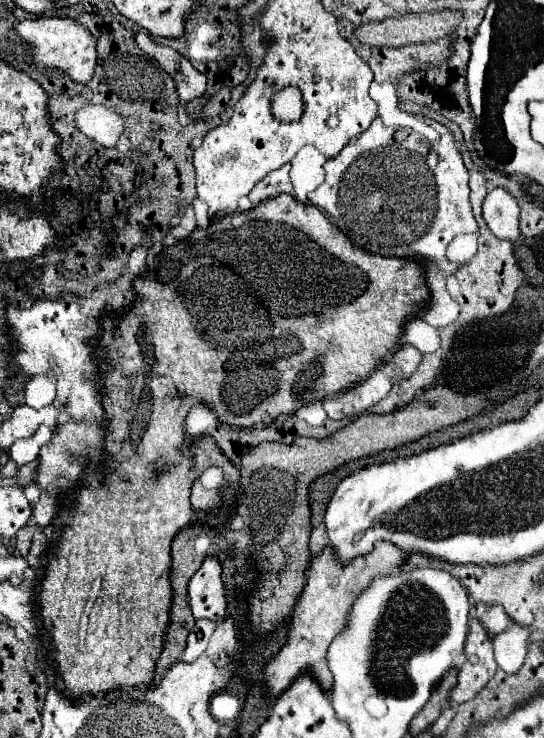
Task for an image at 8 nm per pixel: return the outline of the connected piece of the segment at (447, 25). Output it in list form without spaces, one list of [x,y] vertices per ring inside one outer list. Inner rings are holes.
[[[440,11],[428,15],[406,15],[398,19],[384,19],[384,21],[370,21],[360,25],[354,35],[370,45],[412,45],[412,43],[426,43],[446,37],[458,23],[460,13]]]

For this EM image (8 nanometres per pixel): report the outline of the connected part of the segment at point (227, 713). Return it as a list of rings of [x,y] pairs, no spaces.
[[[227,692],[215,694],[210,702],[210,712],[217,721],[236,719],[240,709],[240,702]]]

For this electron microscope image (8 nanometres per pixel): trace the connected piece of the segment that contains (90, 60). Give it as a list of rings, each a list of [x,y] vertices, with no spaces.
[[[38,17],[38,19],[24,19],[16,25],[18,35],[28,41],[34,49],[34,63],[42,71],[50,71],[58,67],[66,71],[76,83],[86,85],[96,67],[98,51],[96,51],[96,37],[76,19],[62,19],[62,17]]]

